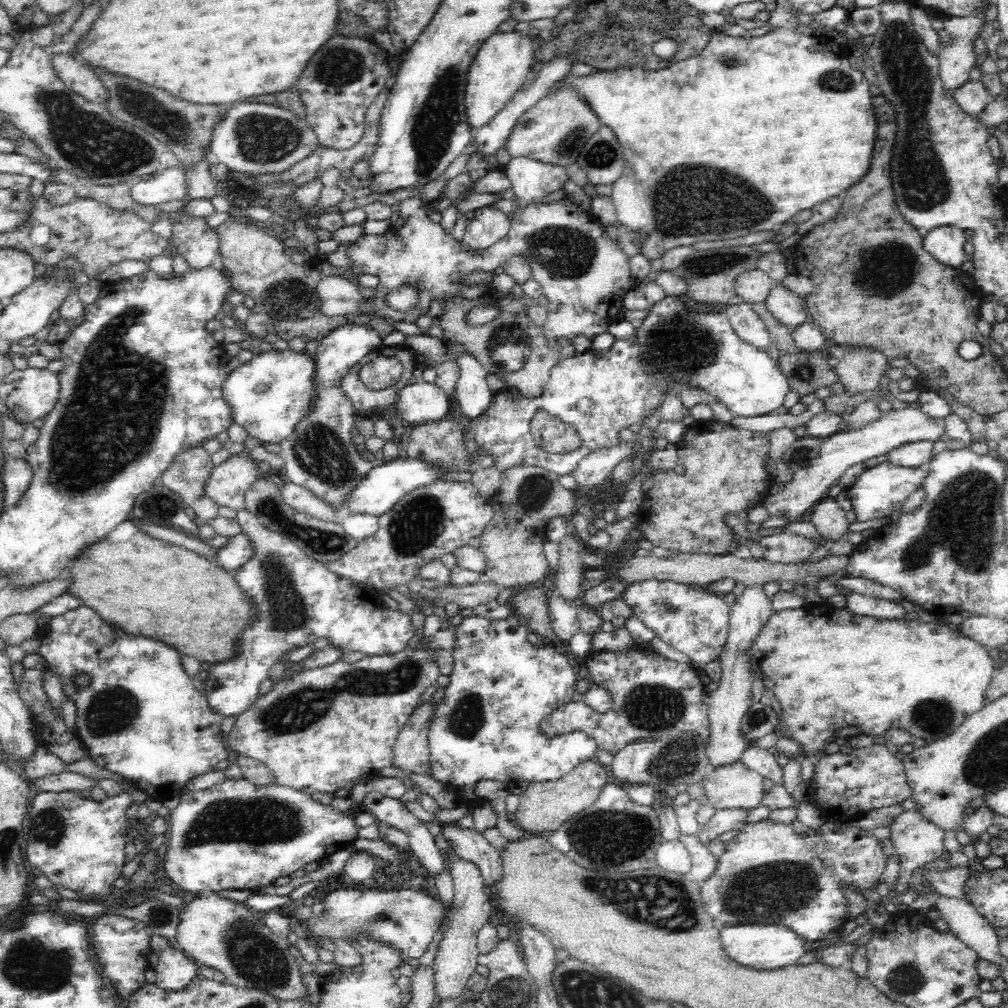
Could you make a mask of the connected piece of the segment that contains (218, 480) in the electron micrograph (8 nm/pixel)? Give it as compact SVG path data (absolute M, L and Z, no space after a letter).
M230 456L226 462L218 464L206 486L206 494L222 508L244 510L246 490L260 480L264 474L258 460L246 456Z

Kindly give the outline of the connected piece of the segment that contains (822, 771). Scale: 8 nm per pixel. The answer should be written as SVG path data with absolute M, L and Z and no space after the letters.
M872 744L866 748L856 748L850 754L844 752L834 752L826 754L820 760L816 760L816 770L812 780L808 782L808 804L814 806L828 824L854 824L856 818L862 814L868 814L872 810L892 806L892 804L902 804L906 798L912 798L912 786L908 782L908 774L904 768L904 760L900 754L892 754L884 744Z

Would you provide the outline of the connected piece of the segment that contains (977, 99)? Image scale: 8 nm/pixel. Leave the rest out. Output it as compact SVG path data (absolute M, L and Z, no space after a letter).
M970 78L966 82L958 82L952 90L952 96L962 106L962 110L974 118L980 118L980 114L992 102L984 84L980 80L970 80Z

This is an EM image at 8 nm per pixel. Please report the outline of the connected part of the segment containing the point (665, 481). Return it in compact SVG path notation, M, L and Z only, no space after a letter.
M718 420L690 424L676 442L678 470L654 474L654 486L636 512L636 528L654 548L668 548L674 554L732 554L738 536L726 518L730 514L750 514L770 498L770 488L776 482L768 472L770 450L770 434L740 430Z

